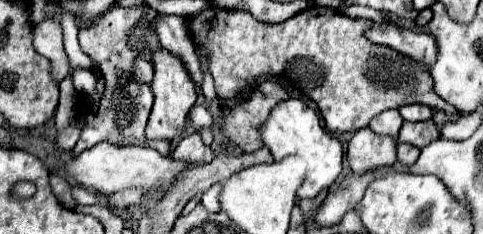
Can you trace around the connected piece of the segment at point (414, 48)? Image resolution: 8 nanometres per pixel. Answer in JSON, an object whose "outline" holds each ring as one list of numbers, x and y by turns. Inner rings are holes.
{"outline":[[377,24,367,32,367,38,375,44,389,46,391,50,397,50,403,56,409,56,415,62,421,62,431,70,433,62,437,60,437,40,431,34,413,32,409,28,389,26,381,30]]}

